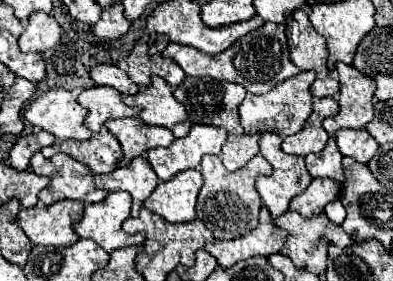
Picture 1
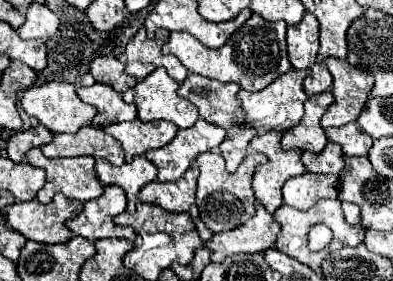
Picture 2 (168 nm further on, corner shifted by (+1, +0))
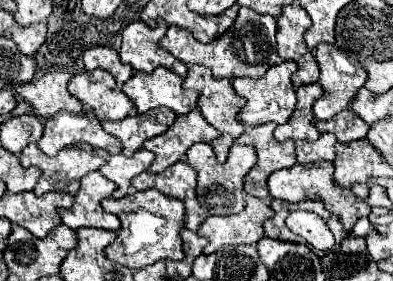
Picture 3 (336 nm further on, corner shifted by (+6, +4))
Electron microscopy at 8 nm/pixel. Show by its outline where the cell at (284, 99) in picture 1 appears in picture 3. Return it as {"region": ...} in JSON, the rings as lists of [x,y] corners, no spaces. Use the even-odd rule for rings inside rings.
{"region":[[[283,61],[279,65],[273,65],[265,77],[261,79],[251,79],[251,77],[237,77],[233,79],[233,87],[237,91],[237,95],[245,97],[247,103],[243,105],[243,109],[237,113],[239,123],[247,125],[247,127],[255,127],[261,123],[287,123],[293,109],[295,109],[295,87],[291,83],[291,73],[297,71],[297,63],[293,61]]]}

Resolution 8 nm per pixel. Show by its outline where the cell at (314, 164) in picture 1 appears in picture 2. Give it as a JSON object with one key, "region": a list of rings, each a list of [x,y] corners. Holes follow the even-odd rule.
{"region":[[[328,143],[322,153],[302,153],[302,163],[308,173],[340,175],[340,171],[344,169],[342,149],[338,147],[338,143]]]}

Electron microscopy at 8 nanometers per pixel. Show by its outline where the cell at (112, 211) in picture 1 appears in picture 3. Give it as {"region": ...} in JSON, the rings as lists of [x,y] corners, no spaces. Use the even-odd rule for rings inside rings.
{"region":[[[91,171],[81,179],[81,187],[75,195],[75,203],[69,209],[61,209],[59,215],[63,223],[71,229],[81,227],[99,227],[117,231],[121,227],[117,215],[105,213],[101,207],[101,199],[111,197],[115,191],[115,183],[105,179],[99,171]]]}

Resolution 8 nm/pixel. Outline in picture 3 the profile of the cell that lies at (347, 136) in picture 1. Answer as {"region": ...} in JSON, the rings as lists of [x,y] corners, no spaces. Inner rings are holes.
{"region":[[[349,107],[341,113],[337,113],[333,119],[317,121],[315,125],[317,125],[319,133],[333,133],[337,137],[337,141],[341,141],[341,143],[363,139],[369,131],[369,125],[363,123],[363,119],[357,117],[357,113],[353,113]]]}

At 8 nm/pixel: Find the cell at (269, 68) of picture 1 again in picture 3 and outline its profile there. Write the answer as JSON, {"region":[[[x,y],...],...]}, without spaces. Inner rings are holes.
{"region":[[[241,7],[233,27],[229,27],[229,31],[225,31],[221,37],[217,37],[209,43],[201,43],[189,31],[185,31],[177,25],[169,25],[169,29],[167,29],[165,37],[159,41],[159,45],[163,49],[167,49],[175,59],[183,61],[185,65],[199,63],[199,65],[209,67],[213,71],[213,77],[217,77],[217,79],[263,77],[269,67],[283,61],[275,51],[275,31],[277,31],[277,23],[273,17],[259,15],[255,11]]]}

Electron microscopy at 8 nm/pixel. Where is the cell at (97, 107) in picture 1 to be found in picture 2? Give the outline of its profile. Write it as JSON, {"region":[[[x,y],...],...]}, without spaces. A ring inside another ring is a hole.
{"region":[[[94,83],[90,87],[78,87],[78,97],[84,103],[90,103],[98,109],[92,127],[108,127],[112,123],[132,121],[136,117],[136,107],[122,101],[122,95],[116,93],[106,83]]]}

